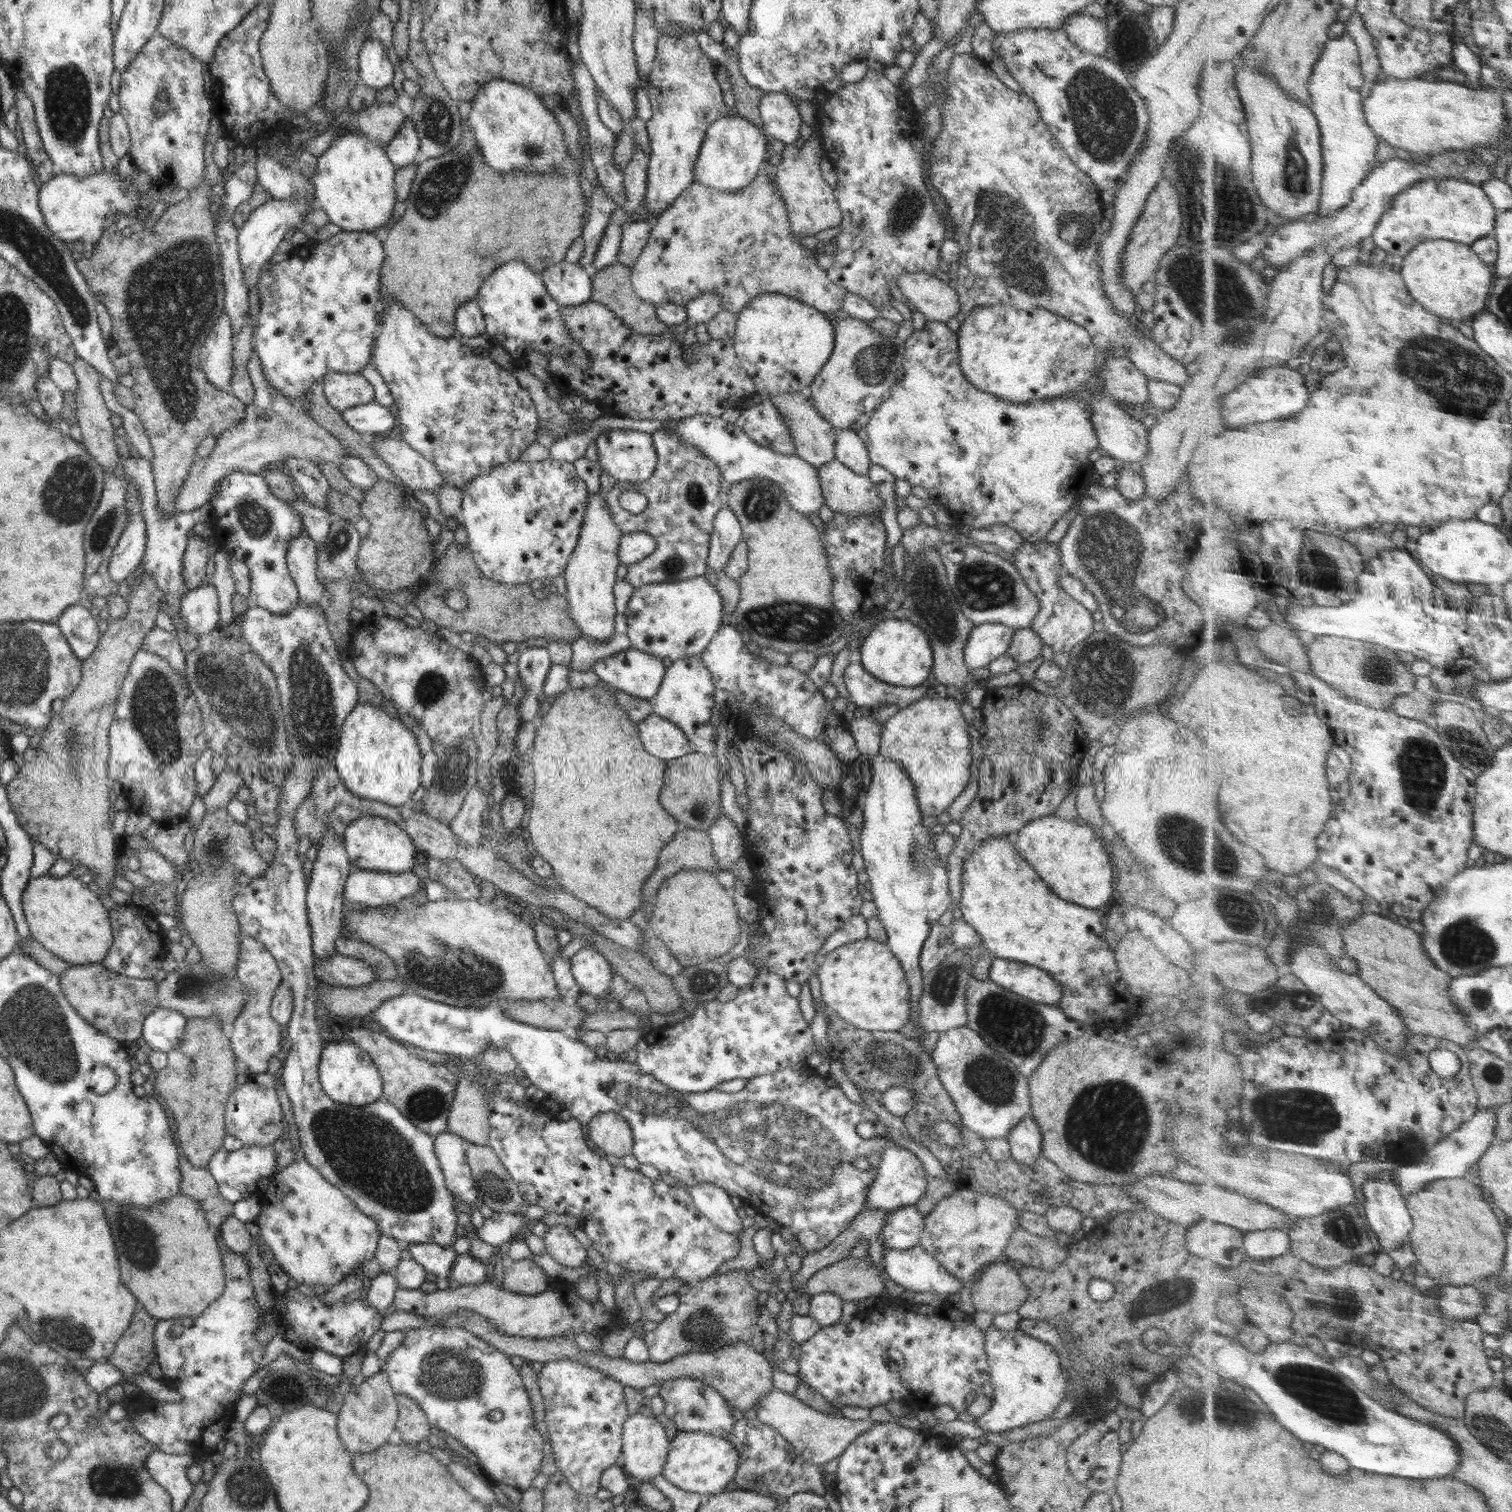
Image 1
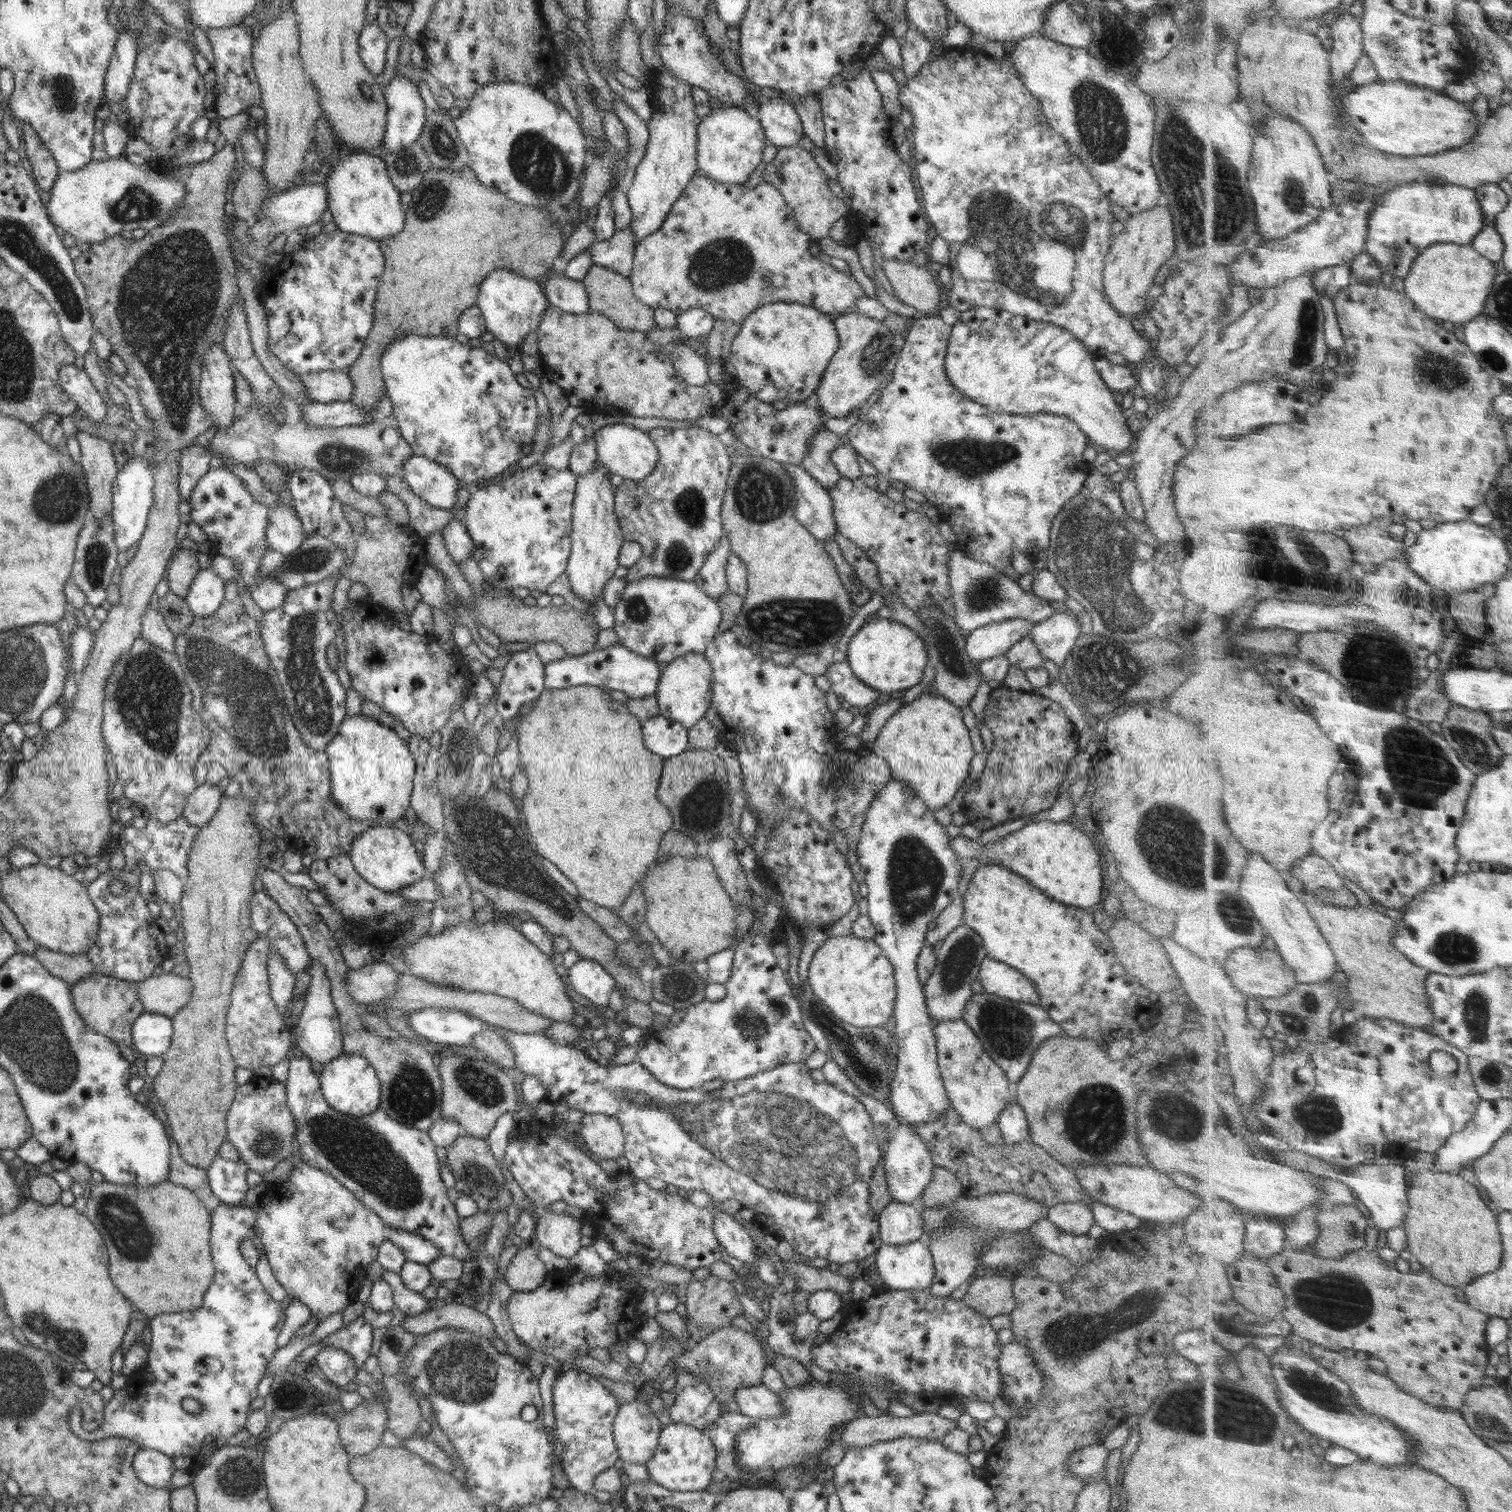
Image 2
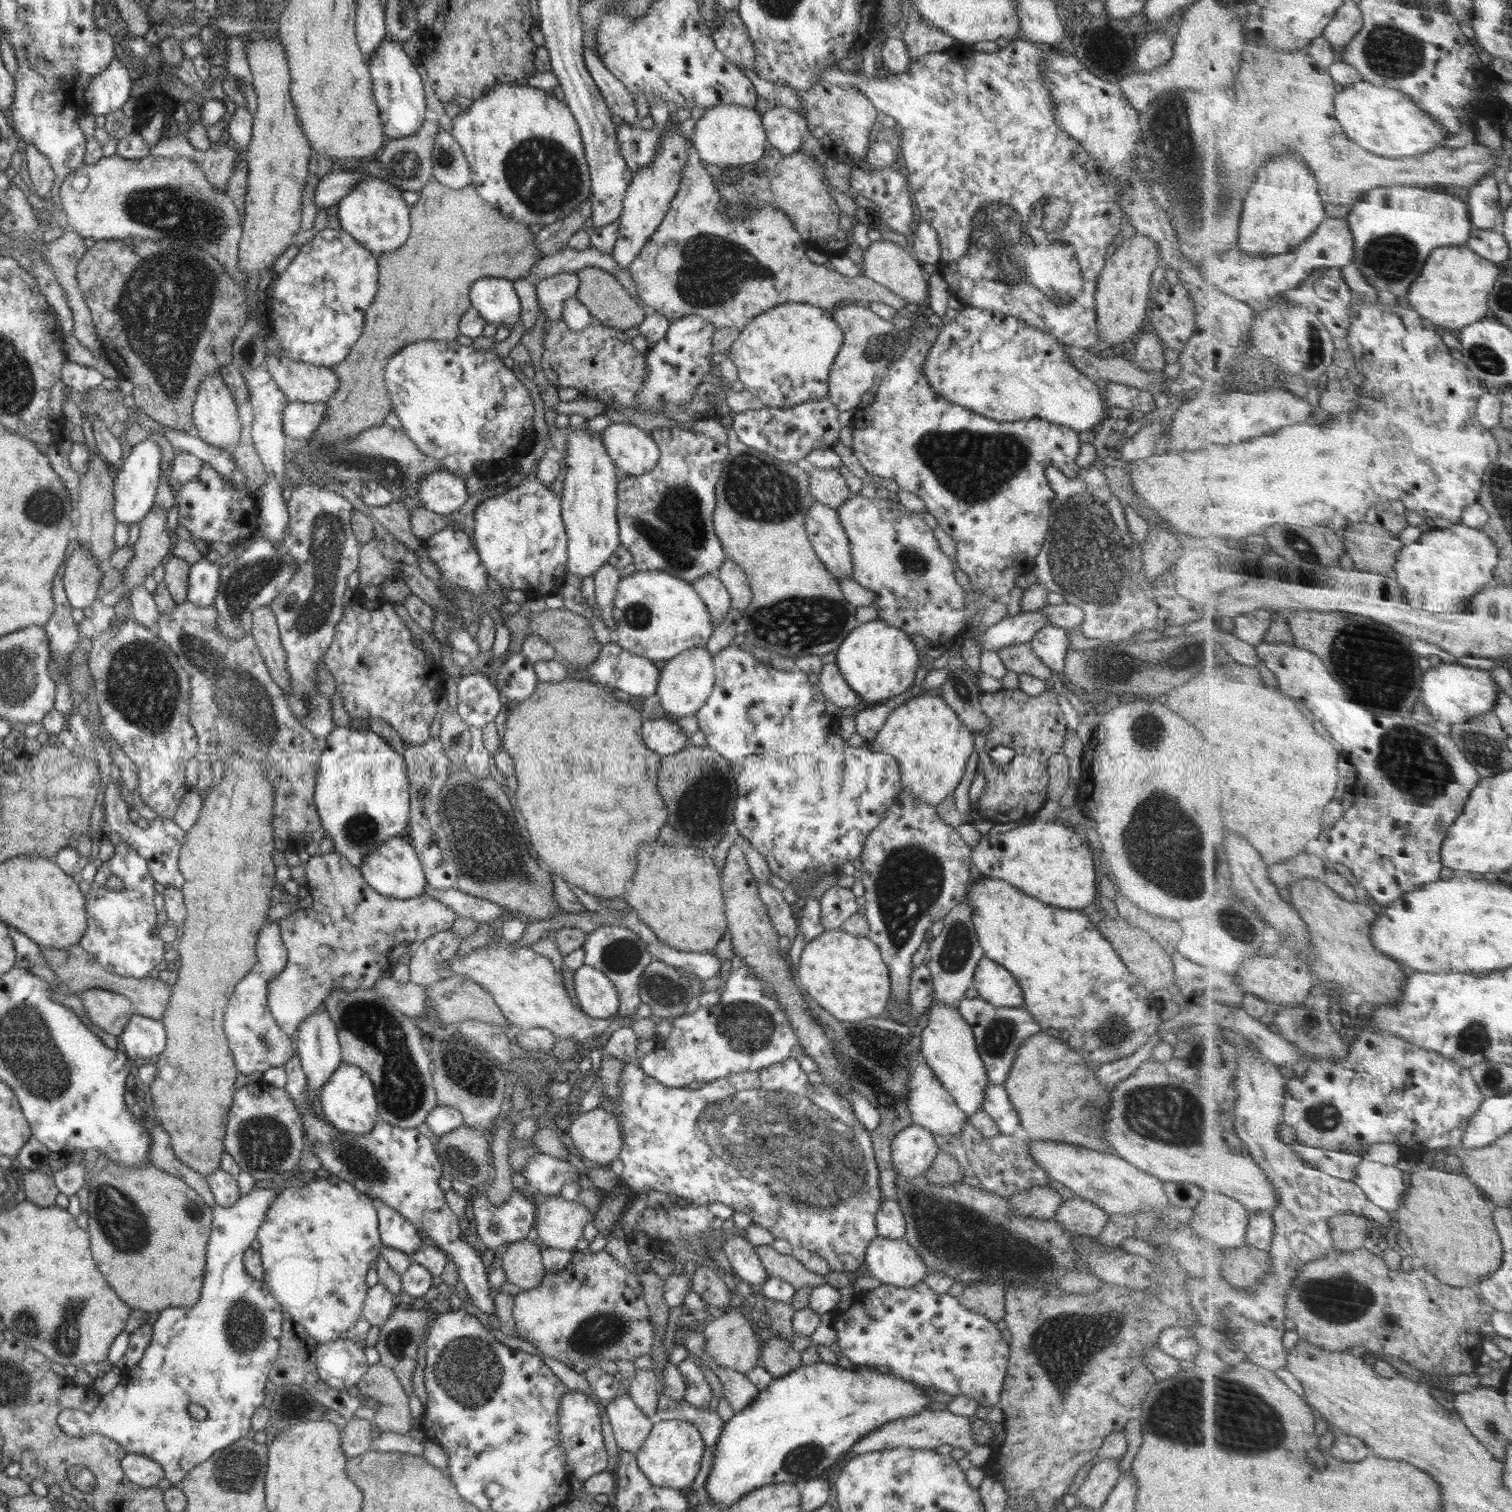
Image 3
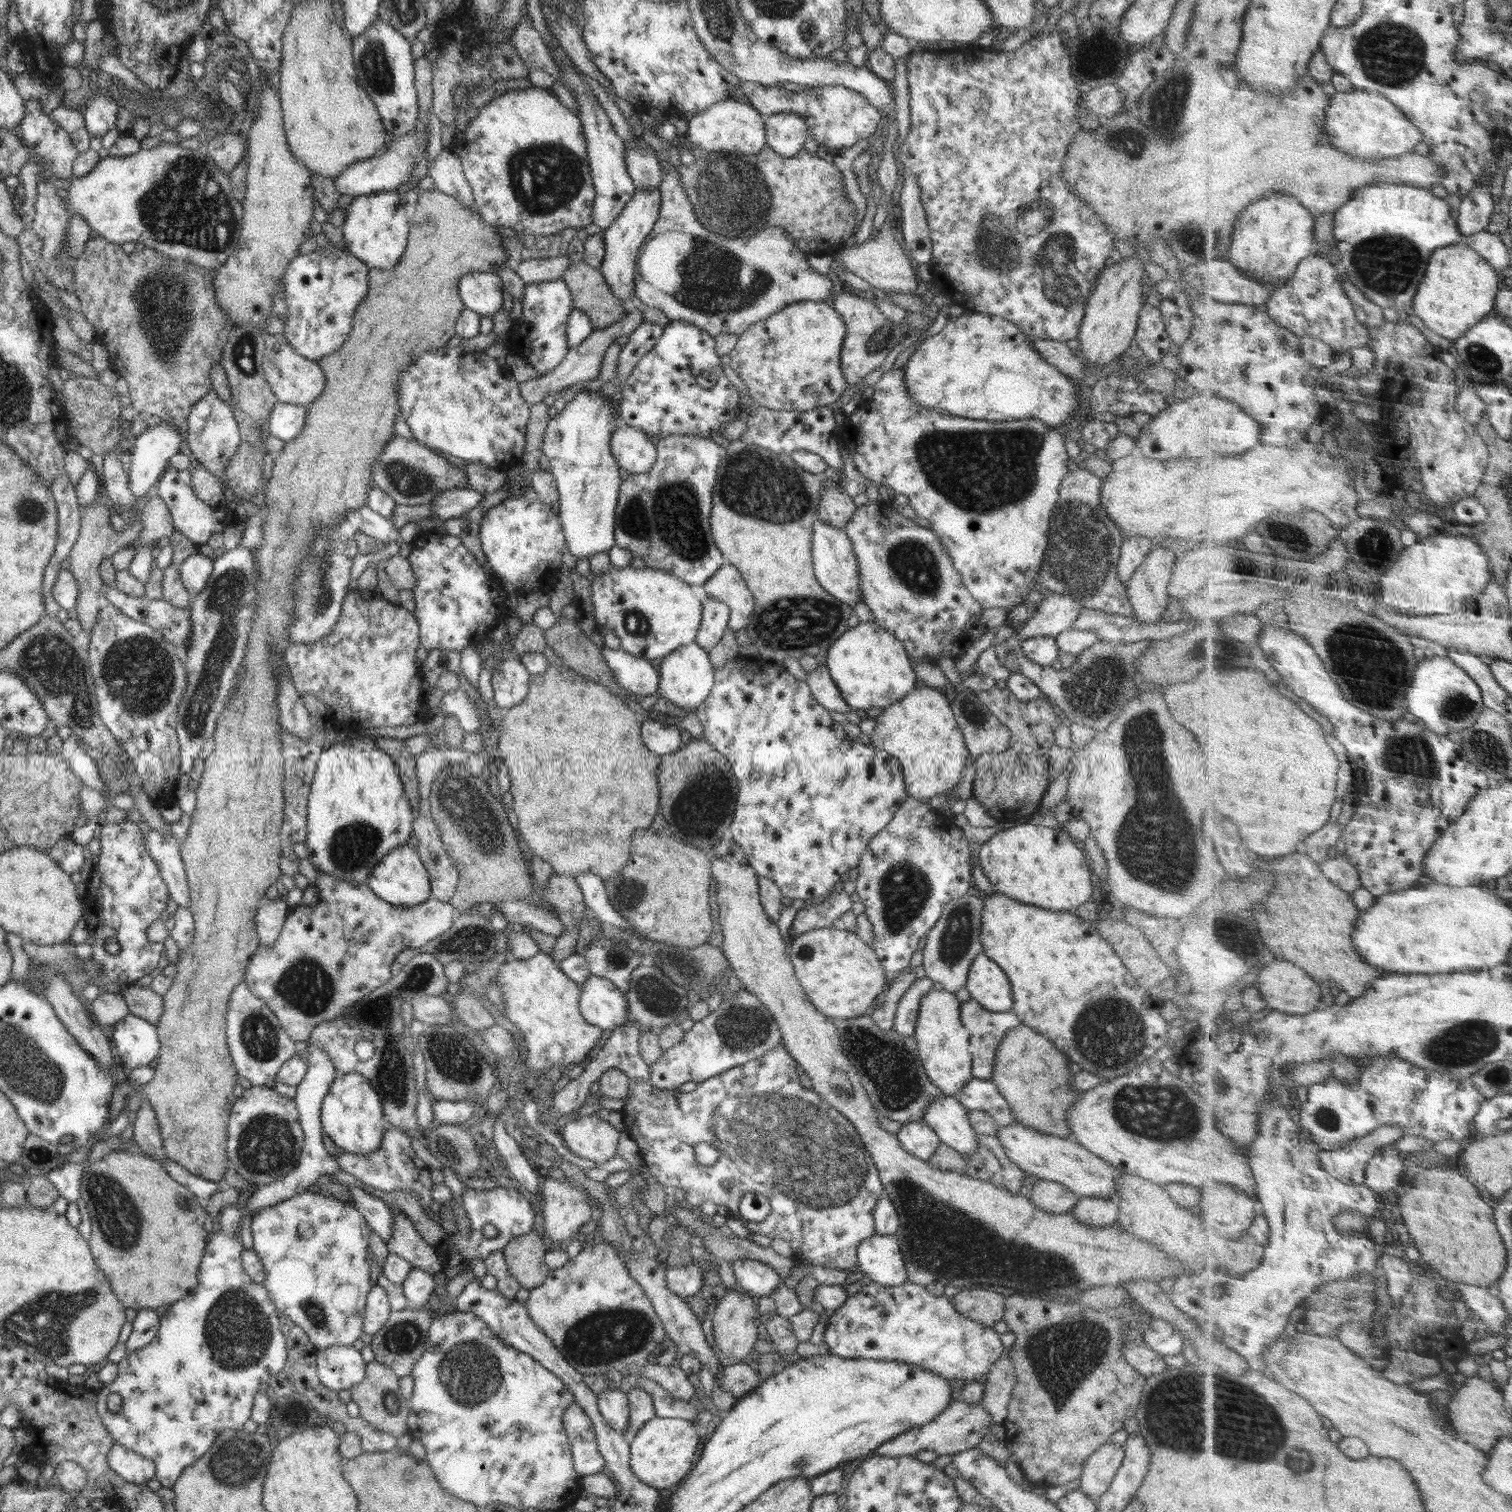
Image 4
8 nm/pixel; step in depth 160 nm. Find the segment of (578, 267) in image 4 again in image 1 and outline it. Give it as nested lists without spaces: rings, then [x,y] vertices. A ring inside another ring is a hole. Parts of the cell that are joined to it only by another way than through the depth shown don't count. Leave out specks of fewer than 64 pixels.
[[[622,263],[606,266],[600,272],[593,272],[591,300],[607,306],[626,326],[641,335],[661,334],[669,328],[657,317],[655,305],[642,300],[631,284],[632,268]]]

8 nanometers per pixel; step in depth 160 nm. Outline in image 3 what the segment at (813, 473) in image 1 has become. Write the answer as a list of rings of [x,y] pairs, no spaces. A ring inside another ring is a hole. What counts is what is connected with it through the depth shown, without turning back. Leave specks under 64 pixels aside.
[[[814,501],[807,510],[805,527],[812,548],[827,571],[840,583],[853,573],[848,537],[836,509]]]

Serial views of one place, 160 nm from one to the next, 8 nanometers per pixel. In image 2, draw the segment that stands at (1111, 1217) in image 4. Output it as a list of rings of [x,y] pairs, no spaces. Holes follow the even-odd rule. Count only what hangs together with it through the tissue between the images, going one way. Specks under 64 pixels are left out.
[[[1060,1203],[1047,1209],[1047,1216],[1058,1229],[1072,1235],[1087,1235],[1095,1217],[1090,1206],[1082,1203]]]

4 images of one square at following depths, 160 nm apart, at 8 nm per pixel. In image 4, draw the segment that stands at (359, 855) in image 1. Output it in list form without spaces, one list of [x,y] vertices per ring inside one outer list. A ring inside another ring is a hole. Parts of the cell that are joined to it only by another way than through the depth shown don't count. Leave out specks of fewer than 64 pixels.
[[[409,844],[397,846],[382,857],[378,864],[371,869],[367,885],[378,898],[394,906],[416,906],[432,897],[430,881],[424,863],[419,857],[419,852]]]

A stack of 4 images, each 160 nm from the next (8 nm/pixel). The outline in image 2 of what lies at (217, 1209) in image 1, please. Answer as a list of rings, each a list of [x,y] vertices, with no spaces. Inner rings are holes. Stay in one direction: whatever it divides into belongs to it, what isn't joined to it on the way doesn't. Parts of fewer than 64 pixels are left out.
[[[172,1140],[170,1145],[170,1175],[169,1181],[189,1188],[200,1202],[209,1210],[210,1214],[220,1205],[226,1205],[214,1196],[208,1182],[207,1172],[187,1164],[179,1153],[178,1145]]]

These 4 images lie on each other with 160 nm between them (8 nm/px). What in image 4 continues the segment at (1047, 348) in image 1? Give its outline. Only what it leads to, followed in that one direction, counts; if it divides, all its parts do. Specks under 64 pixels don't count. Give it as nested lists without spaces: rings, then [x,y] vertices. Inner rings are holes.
[[[964,309],[964,312],[958,317],[949,318],[948,322],[938,332],[931,337],[924,339],[913,354],[909,357],[903,366],[903,380],[907,386],[909,396],[923,408],[931,408],[932,410],[943,410],[944,413],[954,417],[962,416],[962,418],[977,419],[982,421],[1014,421],[1024,418],[1038,418],[1038,420],[1046,423],[1054,428],[1061,428],[1065,424],[1069,424],[1072,416],[1078,410],[1078,382],[1074,382],[1065,374],[1062,374],[1053,364],[1046,362],[1031,343],[1031,337],[1024,334],[1014,323],[1004,320],[1000,317],[993,317],[988,314],[980,314],[979,312]]]

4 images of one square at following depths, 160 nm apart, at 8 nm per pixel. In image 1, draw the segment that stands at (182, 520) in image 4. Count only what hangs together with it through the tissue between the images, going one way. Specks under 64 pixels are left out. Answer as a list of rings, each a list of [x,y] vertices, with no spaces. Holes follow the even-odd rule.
[[[233,472],[223,478],[210,499],[207,507],[211,509],[210,523],[215,543],[222,551],[247,564],[251,576],[249,598],[251,605],[259,606],[272,614],[286,614],[301,600],[296,583],[290,576],[287,567],[287,548],[290,540],[294,540],[303,532],[303,520],[299,512],[294,510],[288,501],[278,498],[270,492],[263,474],[256,475],[245,472]]]

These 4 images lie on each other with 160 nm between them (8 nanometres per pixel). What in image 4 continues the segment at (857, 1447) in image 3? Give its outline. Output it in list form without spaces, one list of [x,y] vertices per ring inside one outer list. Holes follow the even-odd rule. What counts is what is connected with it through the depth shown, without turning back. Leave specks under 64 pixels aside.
[[[953,1400],[936,1418],[933,1418],[928,1424],[911,1428],[888,1442],[879,1446],[876,1450],[880,1456],[898,1457],[907,1454],[916,1455],[922,1450],[930,1450],[939,1455],[956,1454],[963,1450],[978,1447],[978,1443],[986,1434],[990,1434],[990,1426],[993,1424],[993,1418],[989,1412],[982,1406],[981,1402],[970,1405],[962,1400]]]

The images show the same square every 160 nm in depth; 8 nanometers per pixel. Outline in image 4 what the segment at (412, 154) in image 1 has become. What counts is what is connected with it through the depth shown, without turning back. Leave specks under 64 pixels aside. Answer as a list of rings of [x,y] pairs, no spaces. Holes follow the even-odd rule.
[[[380,16],[362,34],[352,37],[351,45],[357,81],[376,105],[389,137],[396,138],[414,131],[419,118],[419,104],[411,43]]]

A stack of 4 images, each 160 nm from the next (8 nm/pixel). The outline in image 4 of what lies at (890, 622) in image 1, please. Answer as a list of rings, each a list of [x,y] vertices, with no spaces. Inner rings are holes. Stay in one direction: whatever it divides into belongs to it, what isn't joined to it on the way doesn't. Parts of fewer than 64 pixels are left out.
[[[874,622],[849,628],[827,650],[830,677],[851,710],[886,708],[916,689],[918,680],[904,646],[893,633]]]

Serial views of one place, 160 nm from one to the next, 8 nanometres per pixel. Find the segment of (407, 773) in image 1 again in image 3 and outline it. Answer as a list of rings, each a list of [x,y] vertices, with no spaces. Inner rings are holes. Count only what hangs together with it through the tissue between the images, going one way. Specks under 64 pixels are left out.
[[[354,724],[349,727],[335,726],[334,730],[325,739],[325,748],[322,750],[320,756],[320,762],[318,762],[318,772],[316,773],[315,789],[314,789],[314,804],[315,811],[320,817],[321,825],[327,836],[331,838],[334,848],[333,850],[338,854],[341,854],[351,865],[356,868],[361,868],[363,860],[367,857],[369,852],[372,852],[374,848],[380,846],[385,840],[392,838],[393,836],[404,835],[406,826],[409,825],[409,780],[406,772],[406,762],[403,755],[396,753],[396,751],[390,749],[390,745],[381,737],[380,734],[376,734],[371,729],[366,731],[360,731],[355,729]]]

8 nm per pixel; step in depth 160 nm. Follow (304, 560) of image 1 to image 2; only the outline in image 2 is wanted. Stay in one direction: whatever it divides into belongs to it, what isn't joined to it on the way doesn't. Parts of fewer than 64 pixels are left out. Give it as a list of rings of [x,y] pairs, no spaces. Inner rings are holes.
[[[288,505],[269,507],[269,523],[265,532],[270,550],[291,555],[307,537],[303,524]]]

